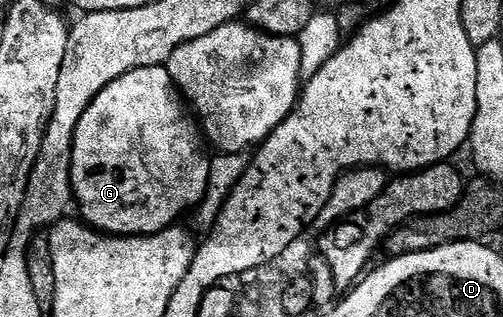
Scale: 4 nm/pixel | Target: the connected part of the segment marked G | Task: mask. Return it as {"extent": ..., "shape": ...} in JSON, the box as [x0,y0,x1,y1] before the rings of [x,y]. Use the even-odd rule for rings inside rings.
{"extent":[72,65,212,237],"shape":[[[151,65],[150,67],[142,67],[141,69],[130,71],[118,79],[114,79],[114,83],[107,85],[94,98],[90,103],[90,107],[86,107],[82,119],[78,119],[78,127],[74,131],[74,143],[72,144],[72,195],[75,208],[80,208],[81,215],[79,214],[79,216],[82,218],[83,224],[105,235],[148,237],[152,233],[162,232],[163,229],[173,228],[179,222],[176,220],[187,209],[188,212],[195,210],[196,206],[200,204],[200,201],[206,195],[212,162],[209,150],[206,148],[205,138],[202,136],[197,122],[190,116],[190,113],[190,118],[188,118],[187,112],[189,113],[189,110],[182,104],[182,98],[176,86],[172,84],[172,77],[164,65]]]}

